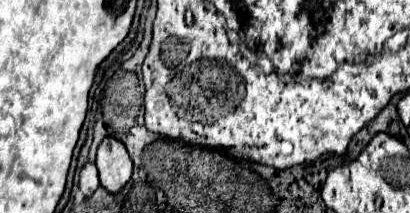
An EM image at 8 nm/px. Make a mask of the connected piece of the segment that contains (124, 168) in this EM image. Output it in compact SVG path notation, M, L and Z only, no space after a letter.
M104 137L98 147L96 167L100 173L100 183L110 191L120 191L132 177L132 159L124 143L116 137Z

